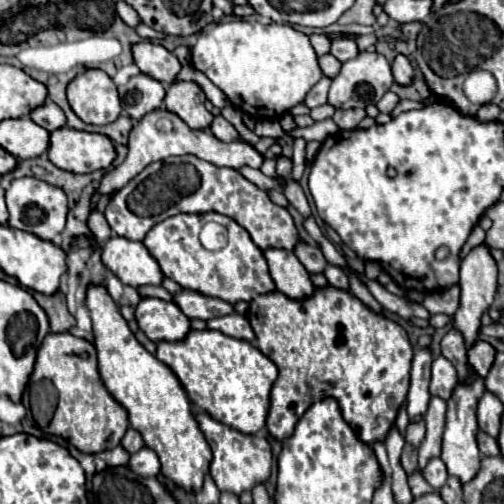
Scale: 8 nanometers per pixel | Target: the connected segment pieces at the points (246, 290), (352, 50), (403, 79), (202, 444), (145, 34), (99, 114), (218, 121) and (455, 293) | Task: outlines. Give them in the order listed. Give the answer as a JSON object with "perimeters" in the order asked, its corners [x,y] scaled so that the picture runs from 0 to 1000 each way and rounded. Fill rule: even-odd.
{"perimeters":[[[[433,421],[337,429],[325,440],[310,444],[290,464],[286,488],[317,524],[325,548],[349,556],[369,575],[425,587],[425,591],[448,595],[456,603],[468,603],[476,595],[496,599],[512,583],[528,583],[528,579],[544,575],[544,560],[532,544],[532,524],[524,516],[520,496],[512,496],[512,488],[504,488],[496,464],[488,464],[488,456],[476,444],[468,444],[460,433],[440,429]],[[413,440],[433,440],[452,456],[448,492],[421,500],[397,484],[393,464],[397,464],[401,448]]],[[[663,79],[659,95],[655,95],[655,107],[663,115],[671,115],[675,123],[687,123],[687,119],[710,111],[710,95],[706,95],[702,79]]],[[[786,111],[786,119],[778,123],[778,147],[794,171],[810,171],[817,163],[821,135],[806,111]]],[[[175,563],[167,603],[179,615],[187,687],[194,694],[194,734],[214,778],[250,810],[258,841],[282,861],[286,881],[313,901],[321,917],[321,940],[341,948],[353,964],[393,976],[401,968],[405,940],[413,937],[421,897],[385,833],[369,774],[361,770],[357,754],[325,718],[302,706],[266,671],[238,623],[234,603],[206,567]]],[[[278,46],[268,56],[268,62],[282,77],[288,79],[312,79],[331,71],[321,63],[308,62],[304,56],[290,52],[286,46]]],[[[167,139],[135,167],[135,202],[171,246],[222,246],[238,230],[230,167],[206,139]]],[[[429,230],[429,234],[421,238],[417,258],[421,258],[421,266],[425,266],[433,278],[440,278],[440,282],[460,282],[460,278],[472,274],[468,254],[464,254],[448,234],[440,234],[440,230]]],[[[905,563],[905,567],[893,571],[893,575],[881,575],[881,579],[853,579],[853,583],[845,583],[837,607],[841,607],[853,623],[881,619],[881,623],[897,627],[901,615],[909,611],[909,599],[913,599],[913,567]]]]}

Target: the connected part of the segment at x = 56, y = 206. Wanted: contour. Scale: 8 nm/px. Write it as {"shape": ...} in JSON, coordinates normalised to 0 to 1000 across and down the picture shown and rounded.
{"shape":[[[63,349],[24,357],[24,369],[12,377],[12,405],[20,421],[16,444],[24,452],[71,464],[83,476],[103,476],[111,464],[119,464],[135,425],[135,397],[127,377]]]}

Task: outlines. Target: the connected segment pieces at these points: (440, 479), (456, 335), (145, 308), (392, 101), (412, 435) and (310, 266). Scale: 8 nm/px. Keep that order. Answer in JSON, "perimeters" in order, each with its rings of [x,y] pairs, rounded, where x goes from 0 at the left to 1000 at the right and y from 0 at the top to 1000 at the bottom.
{"perimeters":[[[[857,909],[857,913],[849,917],[849,925],[837,933],[837,940],[841,940],[845,956],[849,956],[861,972],[877,968],[877,964],[885,960],[885,952],[889,952],[885,921],[881,921],[873,909]]],[[[893,655],[877,671],[877,706],[885,706],[909,734],[909,746],[917,754],[929,754],[929,726],[925,726],[925,687],[917,675],[917,663],[909,655]]],[[[282,591],[270,607],[270,639],[302,675],[361,675],[377,659],[377,635],[345,599],[317,591]]],[[[766,183],[750,202],[746,202],[746,214],[754,218],[754,222],[774,222],[782,210],[786,210],[786,202],[790,202],[790,190],[782,187],[782,183]]],[[[829,833],[829,837],[810,837],[806,845],[806,861],[802,861],[802,873],[813,877],[821,889],[829,889],[841,873],[841,861],[845,861],[845,841],[841,833]]],[[[591,476],[587,488],[583,488],[583,504],[591,508],[591,516],[603,524],[603,532],[615,540],[615,544],[627,544],[627,540],[639,540],[643,528],[651,524],[639,496],[627,492],[627,488],[611,488],[603,476]]]]}

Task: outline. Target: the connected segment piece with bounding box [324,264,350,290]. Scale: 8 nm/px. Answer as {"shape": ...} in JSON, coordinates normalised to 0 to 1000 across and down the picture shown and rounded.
{"shape":[[[651,524],[647,528],[647,544],[643,544],[647,552],[651,552],[651,560],[659,563],[659,567],[667,567],[667,571],[683,571],[683,575],[690,575],[694,567],[690,567],[690,552],[687,552],[687,544],[671,532],[671,528],[659,528],[659,524]]]}

